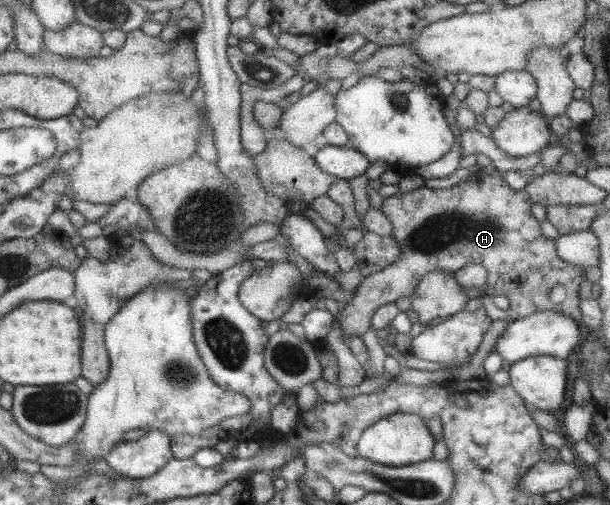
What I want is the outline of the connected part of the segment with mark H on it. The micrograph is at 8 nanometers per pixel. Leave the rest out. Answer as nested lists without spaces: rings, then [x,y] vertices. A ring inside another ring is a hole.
[[[482,169],[469,175],[449,189],[429,189],[420,186],[410,193],[395,194],[382,202],[380,211],[392,225],[392,236],[399,246],[399,257],[367,277],[363,277],[356,287],[353,298],[340,306],[339,329],[345,343],[349,337],[362,336],[370,326],[375,310],[387,303],[394,303],[399,297],[413,294],[417,279],[431,270],[456,272],[469,264],[481,264],[487,272],[485,295],[505,296],[509,302],[507,316],[511,320],[521,319],[535,312],[551,310],[569,316],[581,324],[579,296],[581,282],[585,280],[584,269],[564,262],[557,255],[555,240],[541,234],[539,222],[531,215],[533,203],[524,190],[511,189],[505,180]]]

